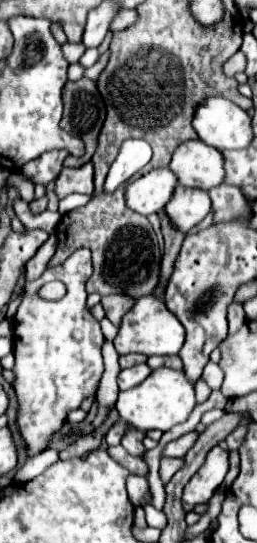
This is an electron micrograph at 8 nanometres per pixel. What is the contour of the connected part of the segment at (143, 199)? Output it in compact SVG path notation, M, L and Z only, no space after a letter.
M168 167L152 169L126 185L126 205L140 215L152 215L166 207L176 185L176 175Z

